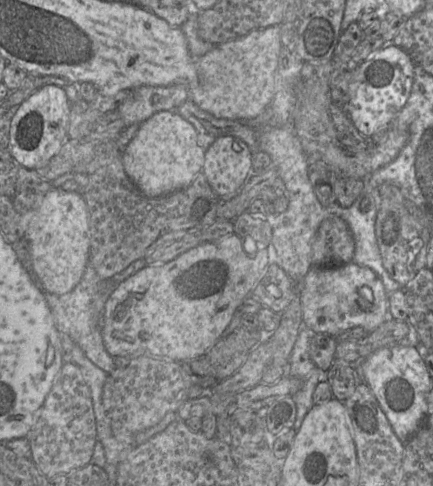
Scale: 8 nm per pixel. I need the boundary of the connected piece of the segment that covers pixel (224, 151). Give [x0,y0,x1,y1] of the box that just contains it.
[202,136,253,198]

